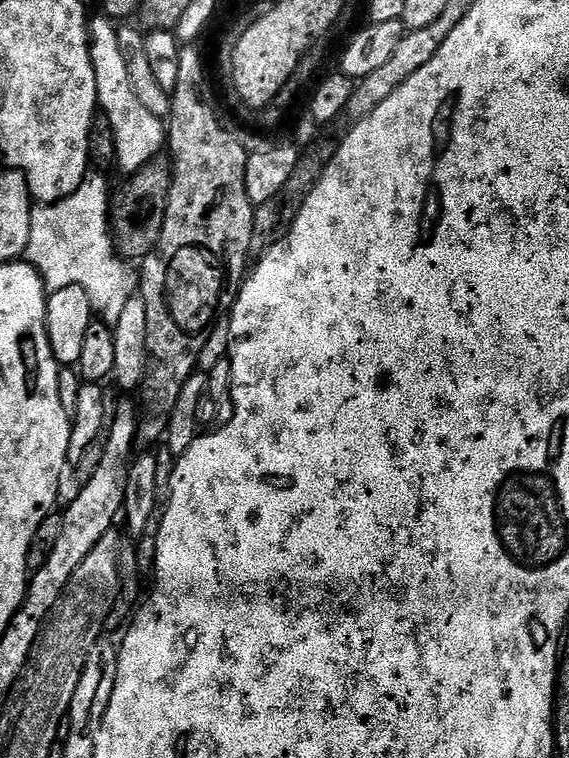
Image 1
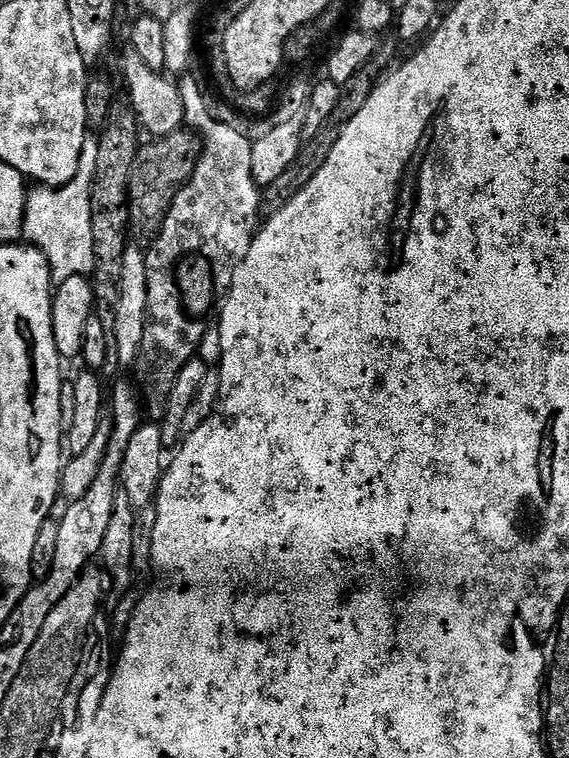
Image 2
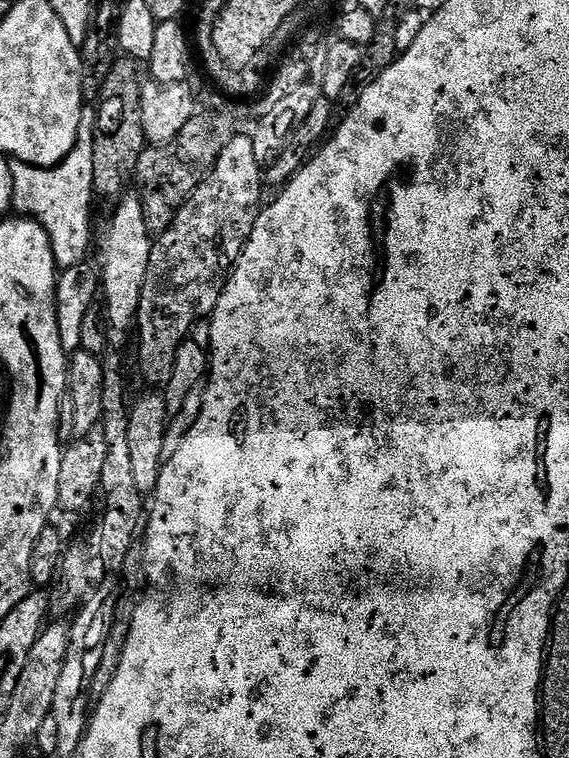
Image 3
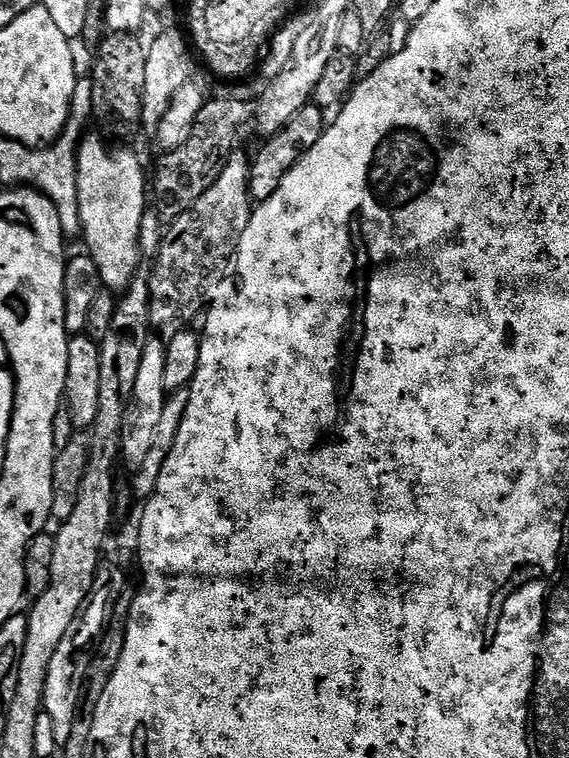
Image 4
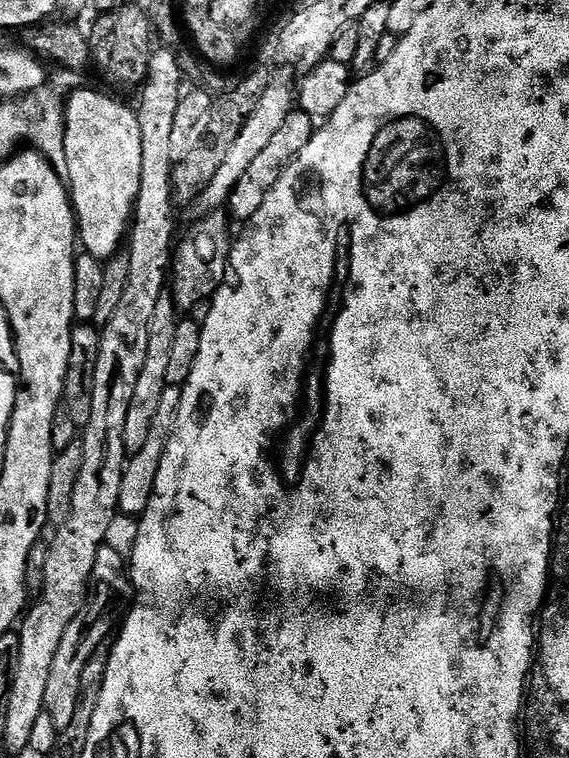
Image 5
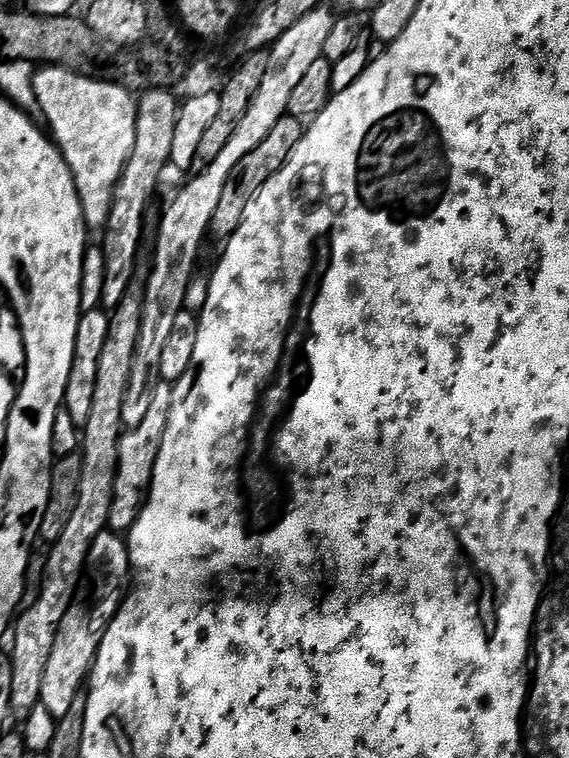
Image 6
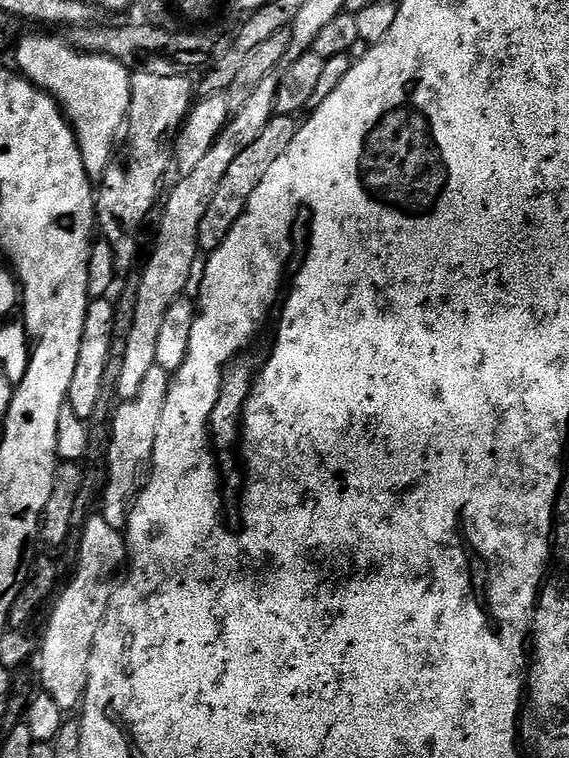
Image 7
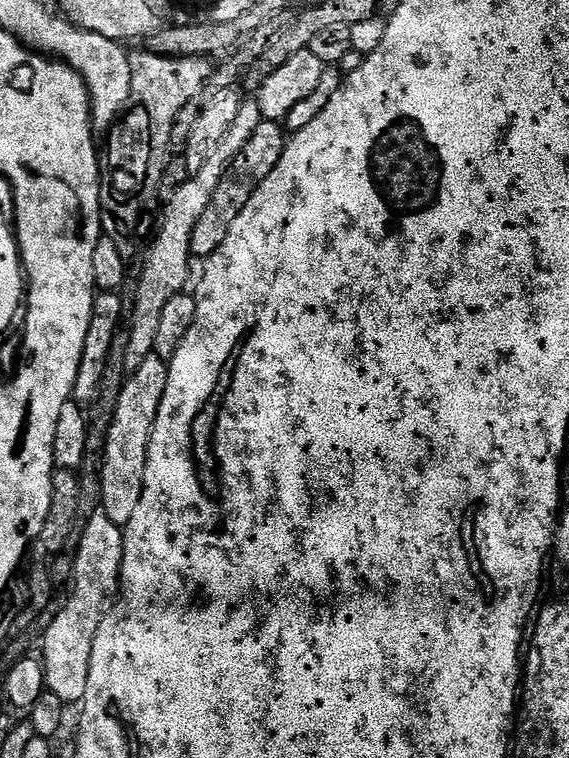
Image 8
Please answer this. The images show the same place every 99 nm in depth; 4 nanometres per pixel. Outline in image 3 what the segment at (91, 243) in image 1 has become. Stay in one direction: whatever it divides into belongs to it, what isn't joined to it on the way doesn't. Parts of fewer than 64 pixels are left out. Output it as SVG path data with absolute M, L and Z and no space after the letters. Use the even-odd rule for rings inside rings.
M86 106L79 122L78 138L73 150L52 168L35 167L21 160L12 160L12 203L19 215L33 218L46 230L50 238L51 250L59 269L83 263L87 259L90 238L94 228L90 224L92 214L93 154L96 133L96 109Z

